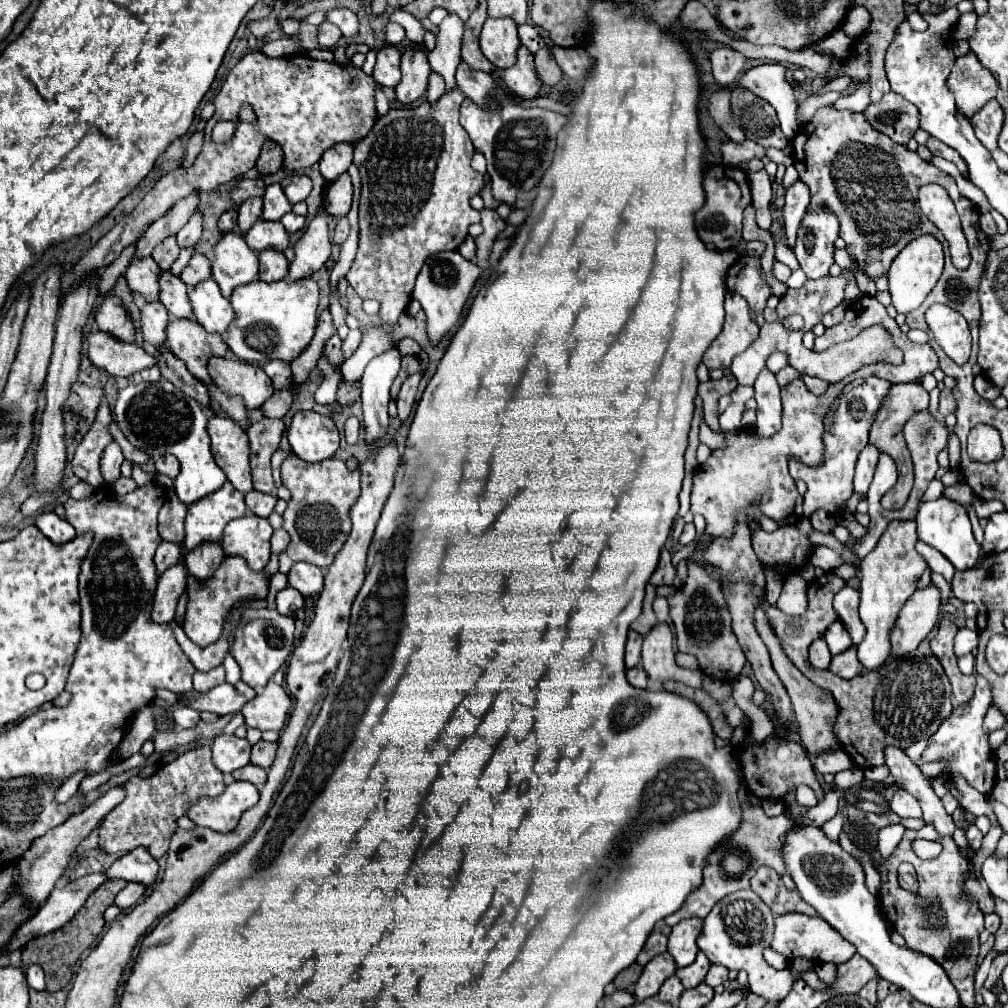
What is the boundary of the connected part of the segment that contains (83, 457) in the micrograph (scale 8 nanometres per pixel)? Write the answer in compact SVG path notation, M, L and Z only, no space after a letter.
M103 402L89 434L81 440L81 446L77 448L77 452L71 460L73 474L79 480L85 480L87 484L91 484L93 488L99 488L105 484L101 470L99 470L99 460L101 460L105 446L113 440L111 434L107 432L109 422L111 422L111 412L109 412L107 402Z

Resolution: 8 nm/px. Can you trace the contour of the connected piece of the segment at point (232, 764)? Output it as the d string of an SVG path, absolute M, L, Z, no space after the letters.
M221 734L213 742L213 764L221 772L233 772L237 768L247 766L249 756L251 756L251 744L247 742L247 738Z

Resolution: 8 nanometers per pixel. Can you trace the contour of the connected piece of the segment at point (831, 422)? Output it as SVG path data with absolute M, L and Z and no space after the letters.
M861 378L849 382L843 390L837 402L831 406L831 412L827 412L825 422L825 434L823 434L823 444L825 444L825 456L819 466L807 466L801 461L789 459L789 473L795 480L801 478L807 484L805 492L805 504L803 504L803 514L811 516L815 510L823 508L829 514L835 514L841 510L841 504L853 494L853 468L857 462L859 452L867 444L869 428L873 424L873 418L887 394L891 384L881 378Z

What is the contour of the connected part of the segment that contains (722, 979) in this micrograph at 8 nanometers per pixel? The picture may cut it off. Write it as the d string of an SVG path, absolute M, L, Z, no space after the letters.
M713 964L707 972L707 978L705 978L705 984L709 984L711 988L719 986L719 984L725 984L727 982L727 968L725 966L719 966L719 964Z

